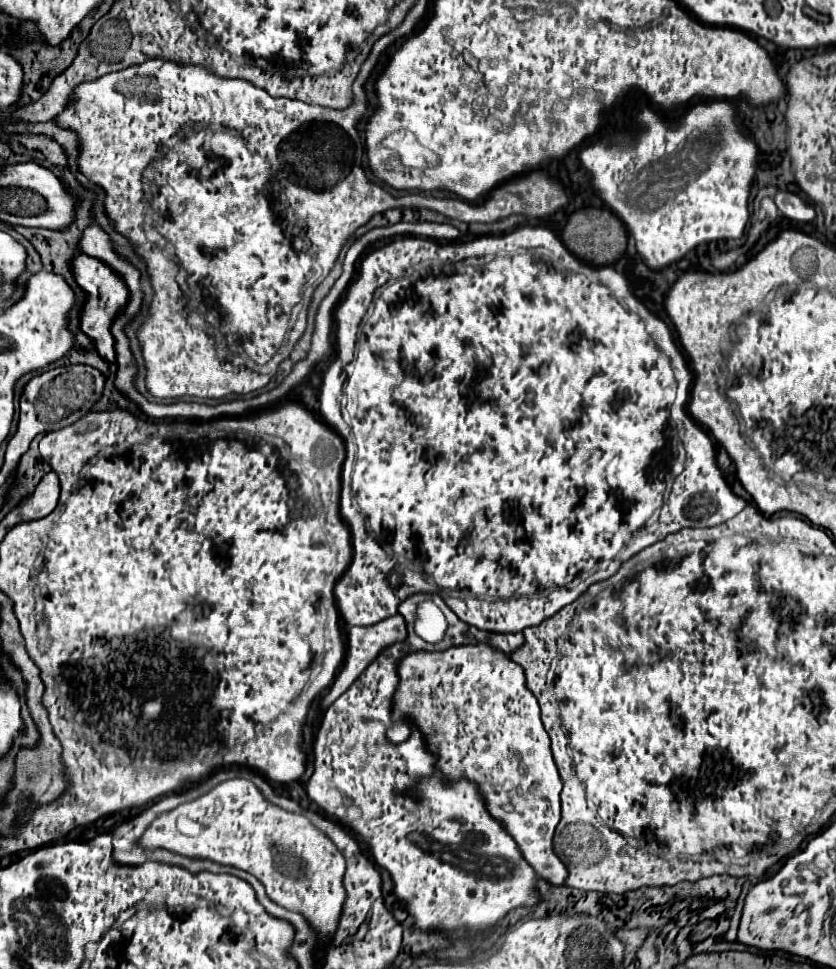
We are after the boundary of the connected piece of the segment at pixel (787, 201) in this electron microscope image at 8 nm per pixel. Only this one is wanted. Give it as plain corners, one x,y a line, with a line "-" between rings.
778,192
774,196
774,202
778,206
778,210
790,218
790,220
796,220
796,222
812,222
816,212
812,208
812,204
804,202
798,194
792,194
792,192

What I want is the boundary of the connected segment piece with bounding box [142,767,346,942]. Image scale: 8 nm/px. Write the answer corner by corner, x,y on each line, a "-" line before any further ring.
227,767
223,770
228,770
228,768
234,768
234,778
218,784
208,794
192,802
180,804
178,808
166,814
160,814
152,822
148,832
142,836
142,846
168,848
168,850
174,850
190,858
210,858
214,862
230,864
230,866
236,866
240,870
254,874
266,886
266,892
274,902
278,902
280,906
288,910
296,910
304,914
306,920
310,920
314,930
320,934
322,942
326,942
326,938
332,936
338,924
340,908
344,902
342,876
346,870
346,862
344,862
342,852
332,844
332,840
324,832
314,828
304,816
290,814
286,810
280,810
268,804
262,798
260,790
249,779
250,774
257,773
243,767

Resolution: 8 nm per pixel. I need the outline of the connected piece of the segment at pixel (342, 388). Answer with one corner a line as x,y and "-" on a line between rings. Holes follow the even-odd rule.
524,225
508,234
480,236
466,243
448,242
447,244
440,244
440,242
436,242
436,240
428,240
428,252
426,252
426,240
424,240
424,238
418,238
418,236
402,236
402,238
396,238
396,240
392,240
390,244
386,244
386,246
382,246
382,248
378,248
378,250
372,250
372,252
362,260
360,272
358,272
356,278
350,282
344,300
338,305
336,312
334,312
334,320
337,325
336,353
323,374
318,399
320,412
324,421
328,422
328,425
332,426
334,430
338,430
338,434
342,436
343,440
346,440
346,459
342,469
340,515
346,520
344,522
350,526
350,536
352,536
352,564
350,564
350,568
344,572
344,576
336,582
334,596
336,596
338,610
340,610
340,614
342,614
342,618
344,618
344,622
346,622
348,626
372,626
372,624
378,624
378,622
382,622
382,620
386,620
386,618
398,614
398,606
400,606
406,598
410,598
412,594
418,594
418,592
426,592
426,594
440,594
442,600
448,604
448,608
454,610
456,616
458,616
462,622
470,624
470,626
476,626
476,628
486,630
486,632
506,632
506,634
522,632
522,630
528,628
528,626
538,626
538,624
542,624
546,618
552,618
558,610
562,610
564,606
572,604
574,600
578,600
578,598
588,590
590,584
610,578
610,576
622,566
624,560
628,560
628,558
634,556
634,554
638,554
638,552
646,548
646,546
650,546
650,544
654,544
654,542
658,542
658,540
666,538
668,534
674,534
674,532
678,532
678,530
682,530
682,528
720,526
720,524
724,524
726,520
730,520
732,516
736,516
738,512
742,512
742,510
746,508
746,504
748,504
744,498
736,496
736,494
732,492
732,488
726,484
724,474
722,474
722,470
720,470
720,466
718,466
718,462
716,462
714,442
710,440
708,432
706,432
704,428
700,428
700,426
690,418
690,414
688,414
688,408
686,408
686,406
688,406
690,384
692,384
692,380
694,380
694,374
692,374
692,370
690,370
690,366
688,366
688,362
686,362
686,358
684,358
684,354
682,354
682,350
680,350
680,346
678,346
678,342
676,342
676,338
672,336
672,330
668,328
668,324
664,324
658,316
654,316
654,314
632,294
628,280
626,280
618,270
614,270
614,266
592,268
592,266
582,264
582,260
570,256
570,251
564,246
562,240
547,227
-
604,284
610,286
610,288
614,288
614,294
612,294
612,290
606,288
-
670,406
672,406
672,418
674,418
674,420
680,420
680,422
684,424
684,430
686,430
686,436
684,436
686,466
684,466
684,472
682,472
680,476
676,476
676,480
674,480
674,474
672,474
672,460
674,460
674,454
672,454
670,442
666,442
666,434
670,432
-
672,480
674,480
674,490
672,490
670,498
666,500
666,504
662,504
662,502
664,502
666,486
668,486
-
658,508
660,508
660,518
658,518
658,522
646,526
648,518
650,518
-
620,552
622,552
622,560
616,560
616,554
620,554

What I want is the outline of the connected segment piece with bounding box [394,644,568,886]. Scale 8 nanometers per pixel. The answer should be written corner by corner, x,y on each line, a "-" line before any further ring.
466,644
452,646
442,652
410,652
400,660
400,688
394,694
394,704
398,716
410,716
430,740
430,748
438,752
438,768
450,778
458,780
462,776
482,784
486,800
490,800
490,812
506,820
506,830
522,848
526,860
534,866
540,878
552,882
554,886
564,884
568,876
566,866
558,860
552,850
554,828
560,822
560,790
562,782
552,760
550,736
546,734
538,700
526,686
524,670
486,644

